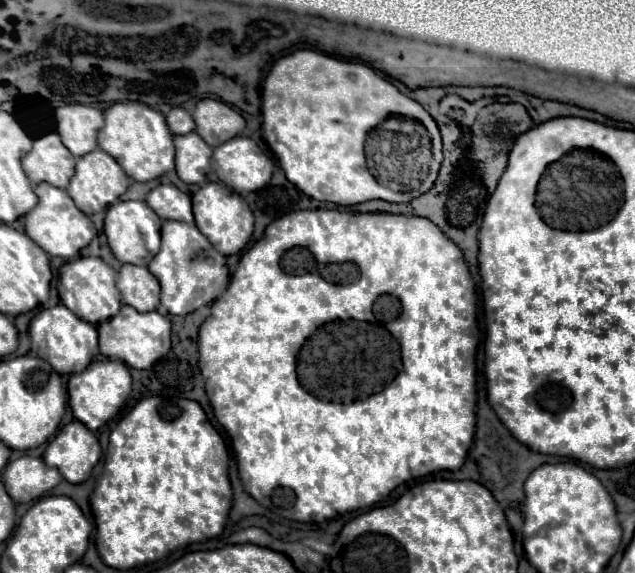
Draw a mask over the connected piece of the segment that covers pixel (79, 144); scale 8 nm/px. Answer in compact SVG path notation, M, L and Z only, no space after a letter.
M71 103L55 111L57 133L63 145L75 155L87 155L97 149L97 131L103 127L103 113L95 107Z

